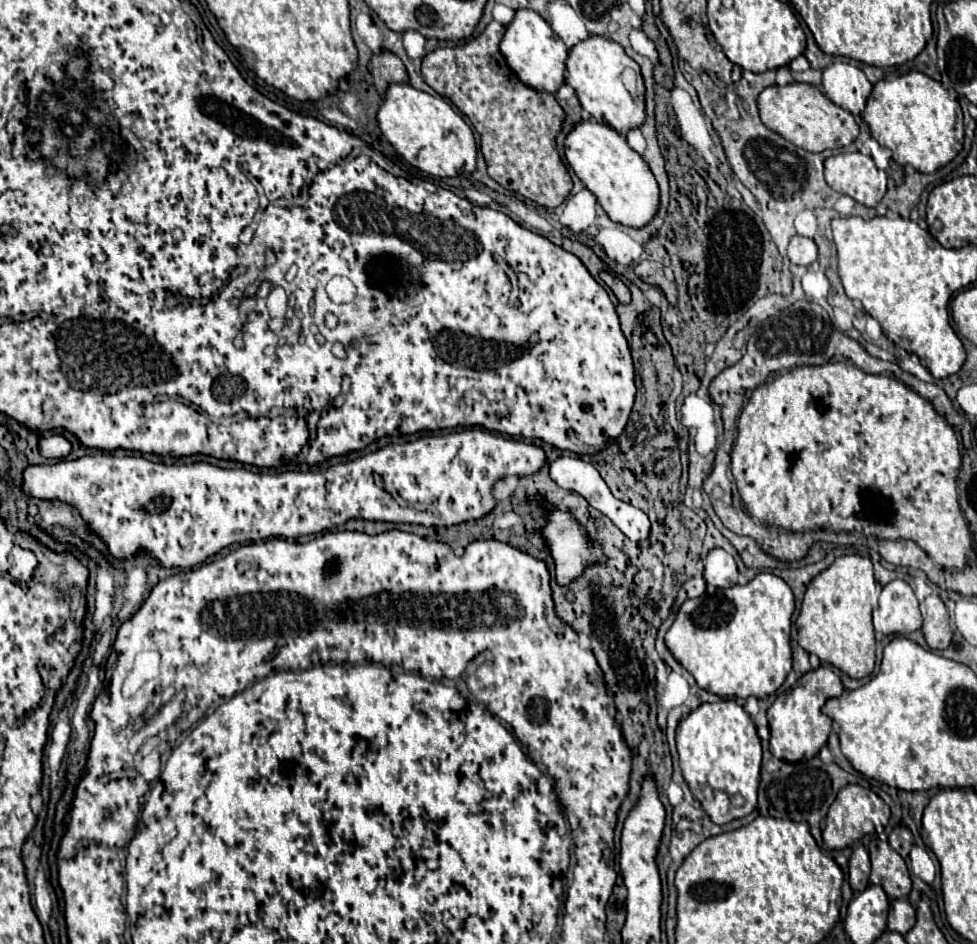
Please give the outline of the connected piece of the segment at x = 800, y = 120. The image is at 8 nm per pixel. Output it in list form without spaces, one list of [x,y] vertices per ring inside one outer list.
[[[789,83],[785,87],[771,85],[761,91],[759,99],[759,115],[761,121],[787,141],[799,145],[801,149],[819,153],[825,149],[837,149],[851,145],[857,135],[859,127],[855,123],[855,117],[847,113],[845,109],[839,109],[831,99],[827,99],[817,87],[809,83]]]

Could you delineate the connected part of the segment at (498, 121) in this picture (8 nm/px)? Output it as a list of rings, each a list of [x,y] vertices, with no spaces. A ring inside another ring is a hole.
[[[491,21],[481,35],[473,37],[471,41],[467,41],[463,45],[429,51],[423,57],[421,75],[431,89],[435,89],[439,95],[447,97],[463,115],[469,117],[471,125],[475,127],[475,131],[481,137],[481,153],[485,157],[491,179],[495,179],[507,191],[513,191],[515,195],[531,199],[539,205],[559,207],[573,187],[569,171],[563,165],[563,161],[555,149],[555,135],[561,131],[565,113],[551,93],[531,89],[531,87],[523,85],[523,81],[519,81],[519,77],[515,77],[515,71],[507,65],[505,57],[499,51],[499,41],[503,37],[503,31],[505,31],[505,27],[501,23]]]

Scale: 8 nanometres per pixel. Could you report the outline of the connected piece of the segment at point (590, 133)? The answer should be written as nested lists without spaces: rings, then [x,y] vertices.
[[[595,119],[579,121],[565,137],[565,159],[585,187],[597,197],[609,219],[627,227],[643,227],[655,217],[659,207],[655,177],[651,177],[651,169],[647,169],[643,157],[627,145],[625,135],[611,129],[611,125]]]

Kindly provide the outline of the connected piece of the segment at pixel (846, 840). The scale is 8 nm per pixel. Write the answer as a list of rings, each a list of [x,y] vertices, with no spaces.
[[[857,784],[847,785],[839,791],[839,797],[835,797],[827,813],[822,832],[824,845],[827,849],[845,849],[865,835],[880,834],[884,832],[890,816],[890,808],[876,793]]]

